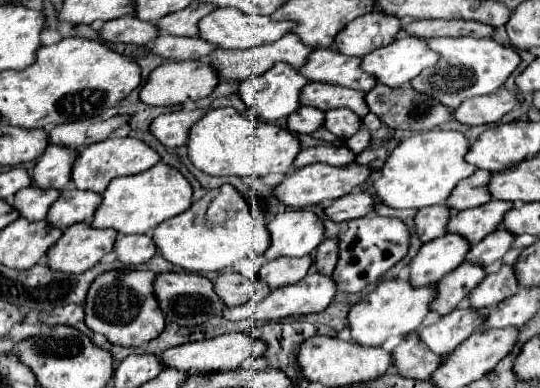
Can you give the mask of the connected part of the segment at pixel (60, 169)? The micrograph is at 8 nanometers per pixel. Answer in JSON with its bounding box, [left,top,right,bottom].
[32,146,72,188]

